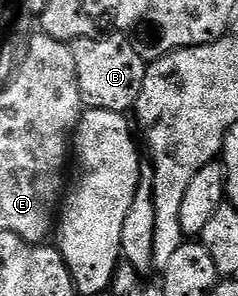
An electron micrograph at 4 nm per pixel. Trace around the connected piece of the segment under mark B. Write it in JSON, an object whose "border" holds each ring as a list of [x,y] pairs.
{"border":[[[98,33],[88,39],[75,39],[69,44],[71,57],[75,57],[75,73],[79,77],[82,104],[88,110],[107,109],[129,113],[136,108],[143,89],[147,59],[133,48],[132,38],[121,33]]]}

